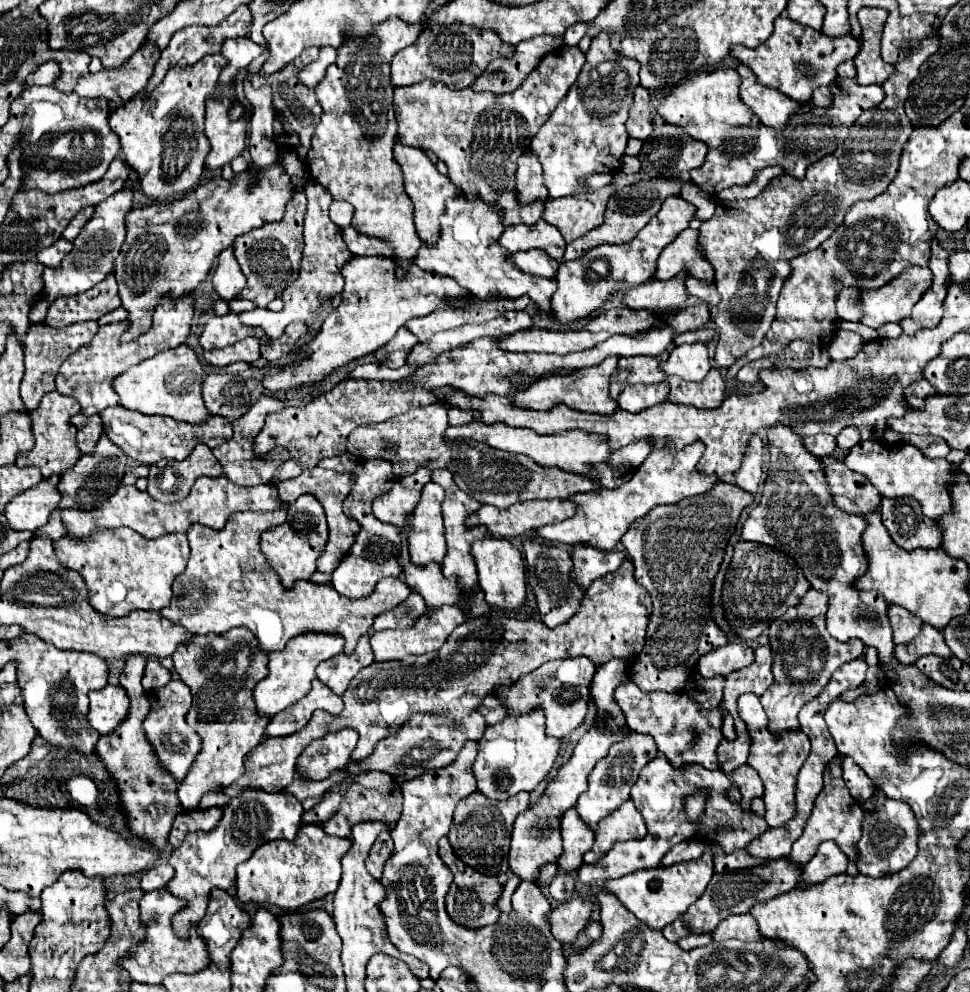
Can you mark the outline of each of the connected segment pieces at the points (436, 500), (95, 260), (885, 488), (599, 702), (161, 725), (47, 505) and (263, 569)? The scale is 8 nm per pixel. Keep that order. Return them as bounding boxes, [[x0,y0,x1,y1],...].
[[410,483,446,565],[30,189,132,323],[844,441,954,519],[590,659,630,731],[144,679,202,781],[6,475,60,533],[160,507,412,653]]

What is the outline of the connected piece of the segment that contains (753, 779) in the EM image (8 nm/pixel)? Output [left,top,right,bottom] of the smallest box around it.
[730,765,764,809]

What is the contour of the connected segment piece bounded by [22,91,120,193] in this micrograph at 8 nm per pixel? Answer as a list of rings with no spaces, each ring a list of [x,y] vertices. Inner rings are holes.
[[[60,91],[60,107],[64,113],[60,127],[64,129],[60,129],[60,133],[52,131],[52,145],[48,145],[48,161],[40,163],[38,169],[30,169],[24,165],[26,179],[22,183],[22,189],[40,189],[44,193],[60,193],[66,189],[76,189],[76,187],[94,183],[104,177],[104,173],[108,171],[108,165],[114,161],[116,153],[120,151],[120,139],[108,125],[108,101],[84,99],[84,97],[78,97],[76,93]]]

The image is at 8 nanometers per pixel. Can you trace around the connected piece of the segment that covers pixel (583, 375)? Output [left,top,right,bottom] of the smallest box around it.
[516,357,618,415]

